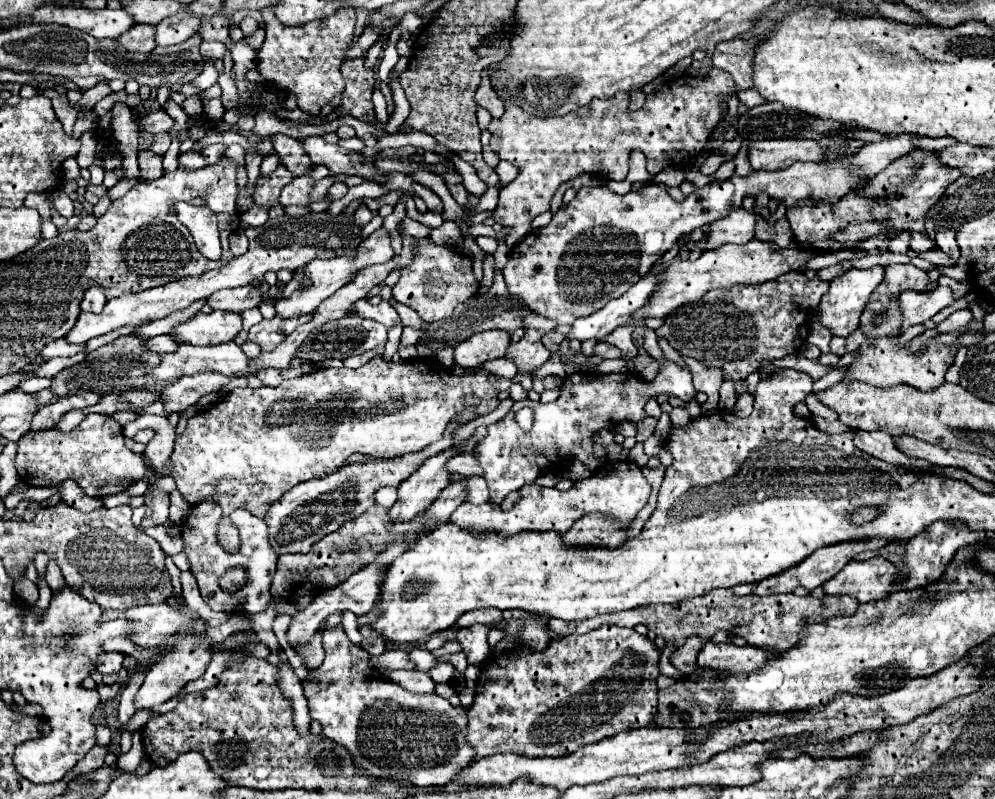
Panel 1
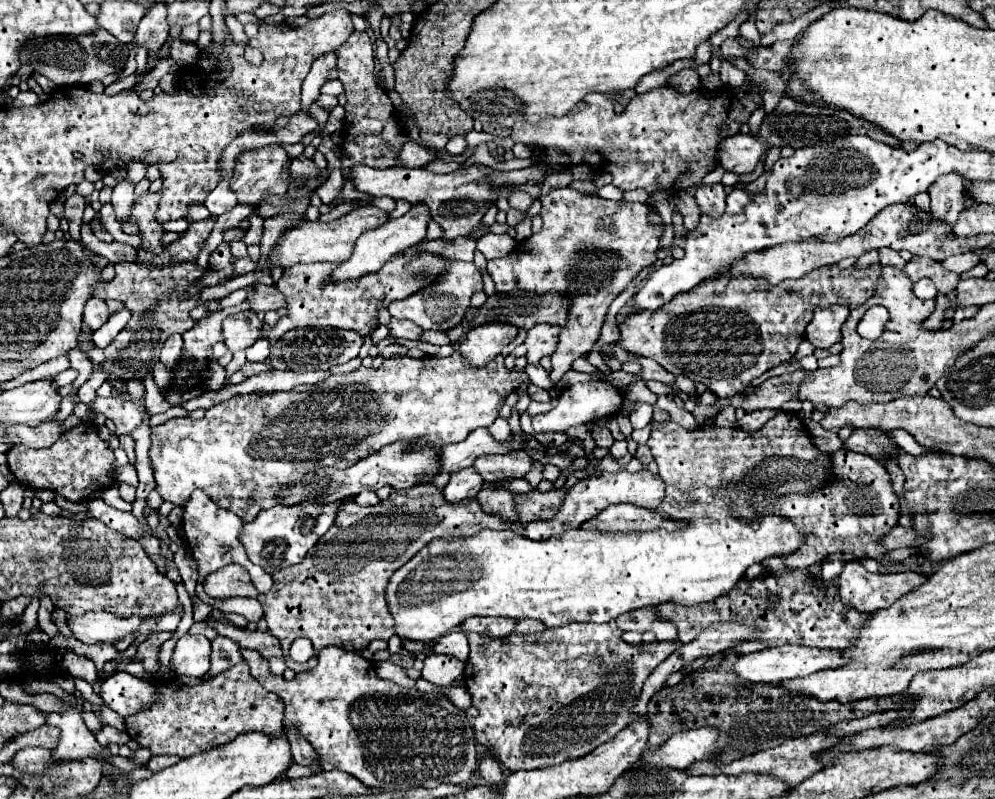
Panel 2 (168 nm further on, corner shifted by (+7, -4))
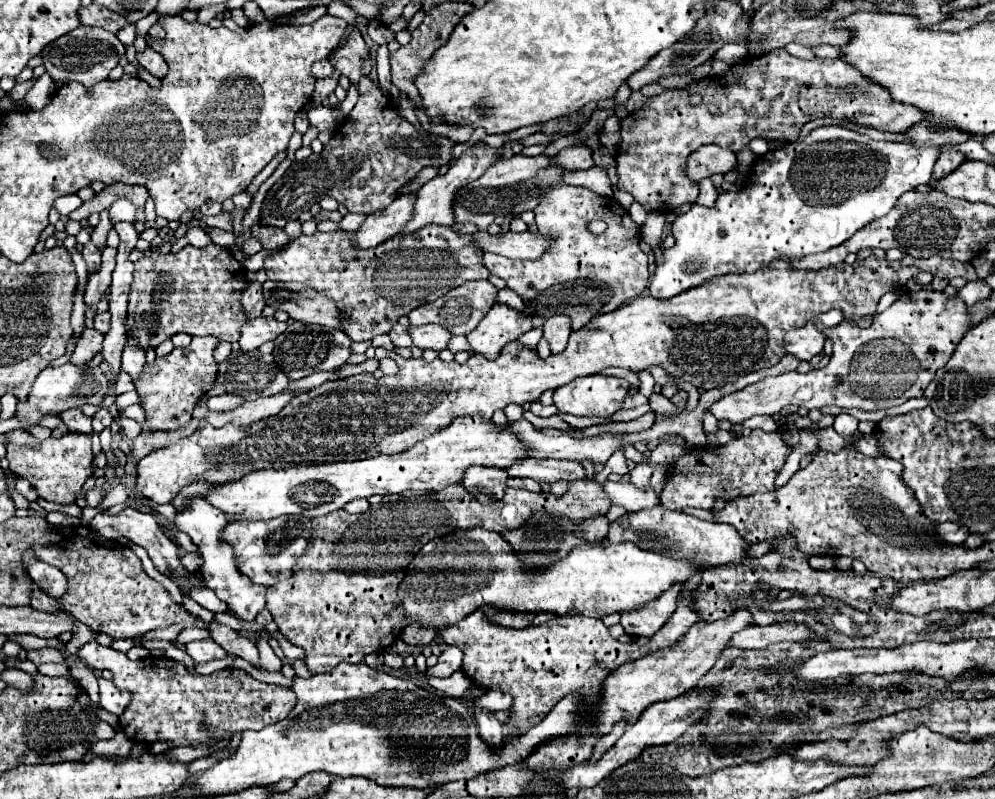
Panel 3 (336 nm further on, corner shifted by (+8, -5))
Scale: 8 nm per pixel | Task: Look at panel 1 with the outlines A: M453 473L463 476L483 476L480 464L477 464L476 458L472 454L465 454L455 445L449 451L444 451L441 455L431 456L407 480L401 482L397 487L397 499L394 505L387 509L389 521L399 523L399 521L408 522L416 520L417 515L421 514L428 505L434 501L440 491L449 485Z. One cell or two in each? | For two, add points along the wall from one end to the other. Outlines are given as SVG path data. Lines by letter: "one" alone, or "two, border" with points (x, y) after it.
A: two, border (460, 452), (452, 455), (443, 464), (443, 467), (452, 473)

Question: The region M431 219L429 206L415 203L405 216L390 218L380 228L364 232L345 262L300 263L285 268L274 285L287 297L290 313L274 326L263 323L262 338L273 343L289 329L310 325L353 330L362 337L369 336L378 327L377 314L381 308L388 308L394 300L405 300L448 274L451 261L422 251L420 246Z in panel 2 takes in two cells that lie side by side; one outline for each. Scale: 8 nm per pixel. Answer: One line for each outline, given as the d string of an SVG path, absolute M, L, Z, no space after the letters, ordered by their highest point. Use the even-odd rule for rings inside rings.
M420 202L415 203L405 216L390 218L380 228L364 232L357 239L351 257L345 260L345 262L338 263L338 268L333 271L331 279L334 281L353 280L353 278L359 278L359 276L364 274L377 272L392 256L398 255L399 252L409 249L413 245L422 243L426 239L427 225L431 219L429 206Z
M420 244L392 256L377 272L370 272L353 278L353 280L334 281L331 279L338 263L314 262L294 264L283 270L281 278L276 280L275 287L287 297L290 313L282 316L274 326L263 323L262 338L270 343L276 342L282 333L297 327L310 325L331 327L342 330L353 330L360 336L369 336L378 327L377 314L381 308L388 308L394 300L405 300L407 297L438 283L448 274L451 261L443 256L422 251Z

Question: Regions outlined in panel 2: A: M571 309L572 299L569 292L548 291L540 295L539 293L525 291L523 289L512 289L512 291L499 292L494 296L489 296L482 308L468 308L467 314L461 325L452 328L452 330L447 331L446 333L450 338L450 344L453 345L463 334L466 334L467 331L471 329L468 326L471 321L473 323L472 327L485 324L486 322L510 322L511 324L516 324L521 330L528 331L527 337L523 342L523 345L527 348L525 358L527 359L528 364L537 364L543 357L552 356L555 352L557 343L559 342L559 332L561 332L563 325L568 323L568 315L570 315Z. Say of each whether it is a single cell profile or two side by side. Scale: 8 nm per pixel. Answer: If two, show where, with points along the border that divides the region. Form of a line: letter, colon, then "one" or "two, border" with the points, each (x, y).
A: two, border (561, 327), (558, 324), (539, 322), (527, 330)

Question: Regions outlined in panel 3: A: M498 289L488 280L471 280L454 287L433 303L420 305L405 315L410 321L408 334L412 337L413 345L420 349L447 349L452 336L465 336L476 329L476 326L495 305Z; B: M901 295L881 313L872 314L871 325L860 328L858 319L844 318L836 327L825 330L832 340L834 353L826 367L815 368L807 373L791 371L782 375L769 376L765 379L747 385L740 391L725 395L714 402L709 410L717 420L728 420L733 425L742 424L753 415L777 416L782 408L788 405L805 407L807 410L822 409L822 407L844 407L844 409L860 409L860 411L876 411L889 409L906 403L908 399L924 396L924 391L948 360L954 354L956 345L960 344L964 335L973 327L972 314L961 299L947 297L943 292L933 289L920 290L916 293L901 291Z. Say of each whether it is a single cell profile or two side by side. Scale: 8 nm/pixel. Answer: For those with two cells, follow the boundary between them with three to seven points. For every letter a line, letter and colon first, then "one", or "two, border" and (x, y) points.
A: two, border (410, 326), (436, 323), (443, 326), (452, 335)
B: one

